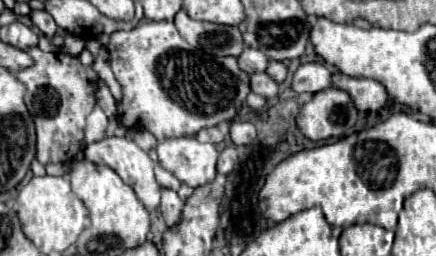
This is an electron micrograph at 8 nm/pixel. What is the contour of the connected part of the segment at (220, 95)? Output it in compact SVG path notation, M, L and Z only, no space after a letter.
M144 21L130 31L116 31L108 43L110 67L116 81L122 85L124 99L118 105L118 119L126 129L142 127L158 141L168 137L196 135L204 127L216 127L232 121L250 93L250 77L238 67L236 57L212 57L192 49L178 33L172 21Z

